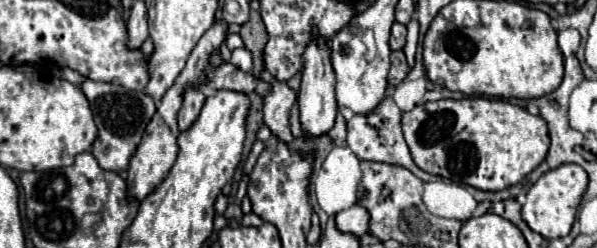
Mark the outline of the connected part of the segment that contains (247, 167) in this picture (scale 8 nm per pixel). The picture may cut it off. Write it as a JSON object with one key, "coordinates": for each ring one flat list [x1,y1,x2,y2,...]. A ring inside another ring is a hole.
{"coordinates":[[259,140,253,144,253,148,251,148,251,152,249,152,249,156,247,156,245,164,243,164,243,174,249,174,249,172,251,172,251,168,255,166,255,162,257,162,257,158,259,158,259,154,263,152,263,148,265,148,265,144,259,142]]}

